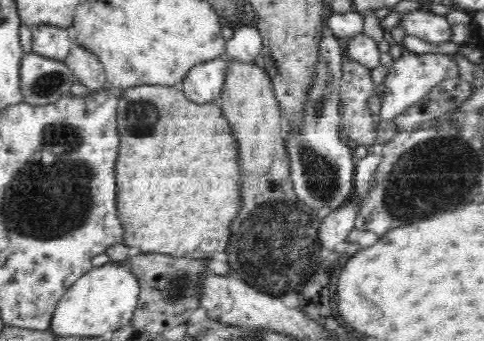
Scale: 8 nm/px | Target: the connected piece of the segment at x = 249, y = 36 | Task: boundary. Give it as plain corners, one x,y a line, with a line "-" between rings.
234,24
233,37
226,42
225,57
253,62
261,58
262,51
261,34
255,25

